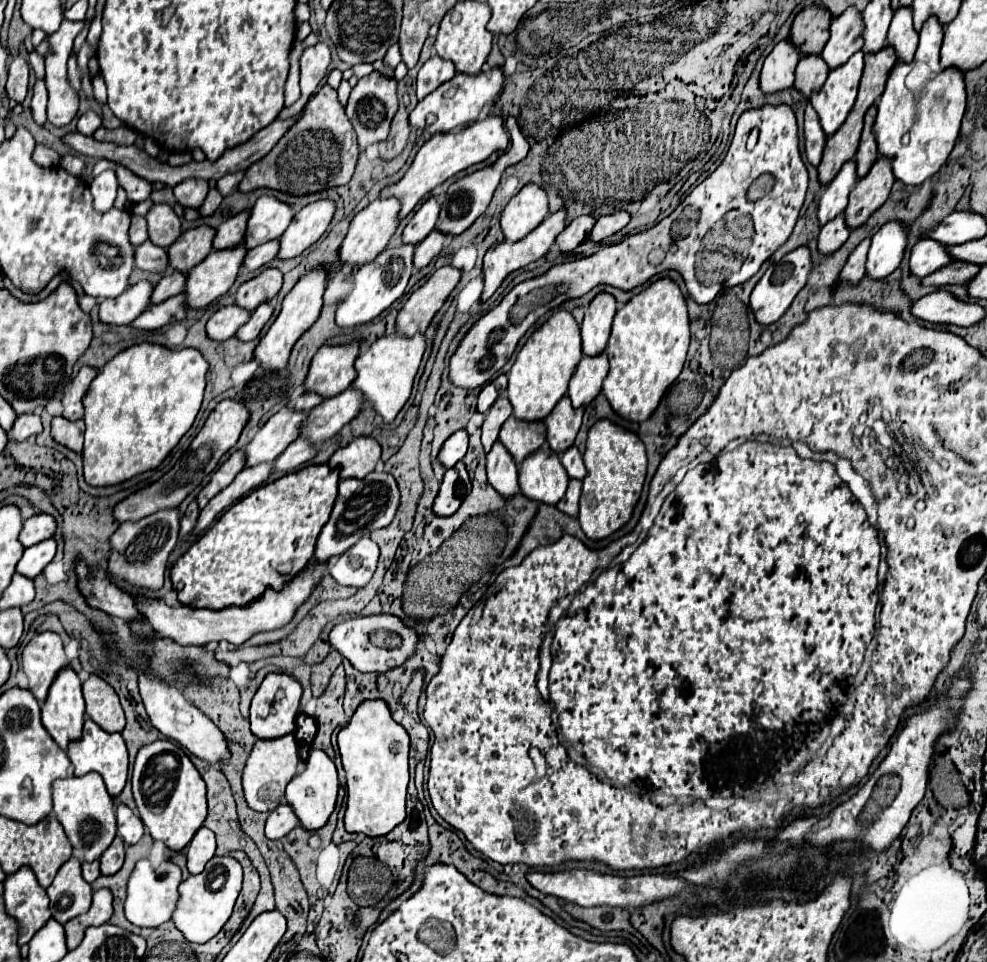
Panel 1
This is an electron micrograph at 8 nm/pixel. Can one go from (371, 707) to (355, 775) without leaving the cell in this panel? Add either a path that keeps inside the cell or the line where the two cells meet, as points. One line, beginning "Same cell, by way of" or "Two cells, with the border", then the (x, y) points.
Same cell, by way of (365, 741)

